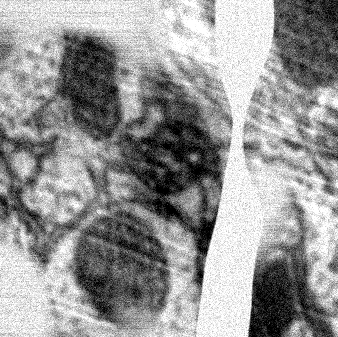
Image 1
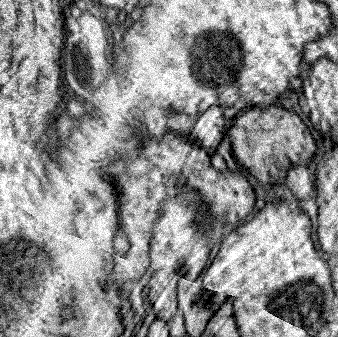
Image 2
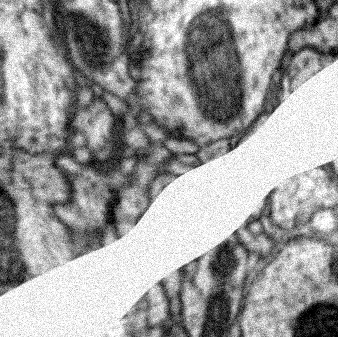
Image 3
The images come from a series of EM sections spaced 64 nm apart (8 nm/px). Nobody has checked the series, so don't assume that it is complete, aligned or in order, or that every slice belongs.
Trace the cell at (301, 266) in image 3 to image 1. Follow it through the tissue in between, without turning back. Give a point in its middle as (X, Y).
(6, 50)

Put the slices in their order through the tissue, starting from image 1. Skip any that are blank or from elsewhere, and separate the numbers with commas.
1, 3, 2

